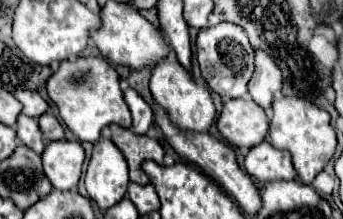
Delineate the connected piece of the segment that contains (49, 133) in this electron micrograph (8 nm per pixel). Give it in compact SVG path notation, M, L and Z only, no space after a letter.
M50 112L42 114L42 116L38 118L38 124L40 124L40 130L42 130L42 134L44 134L44 140L46 140L46 142L62 140L62 138L64 138L64 130L62 130L60 122L58 122Z

